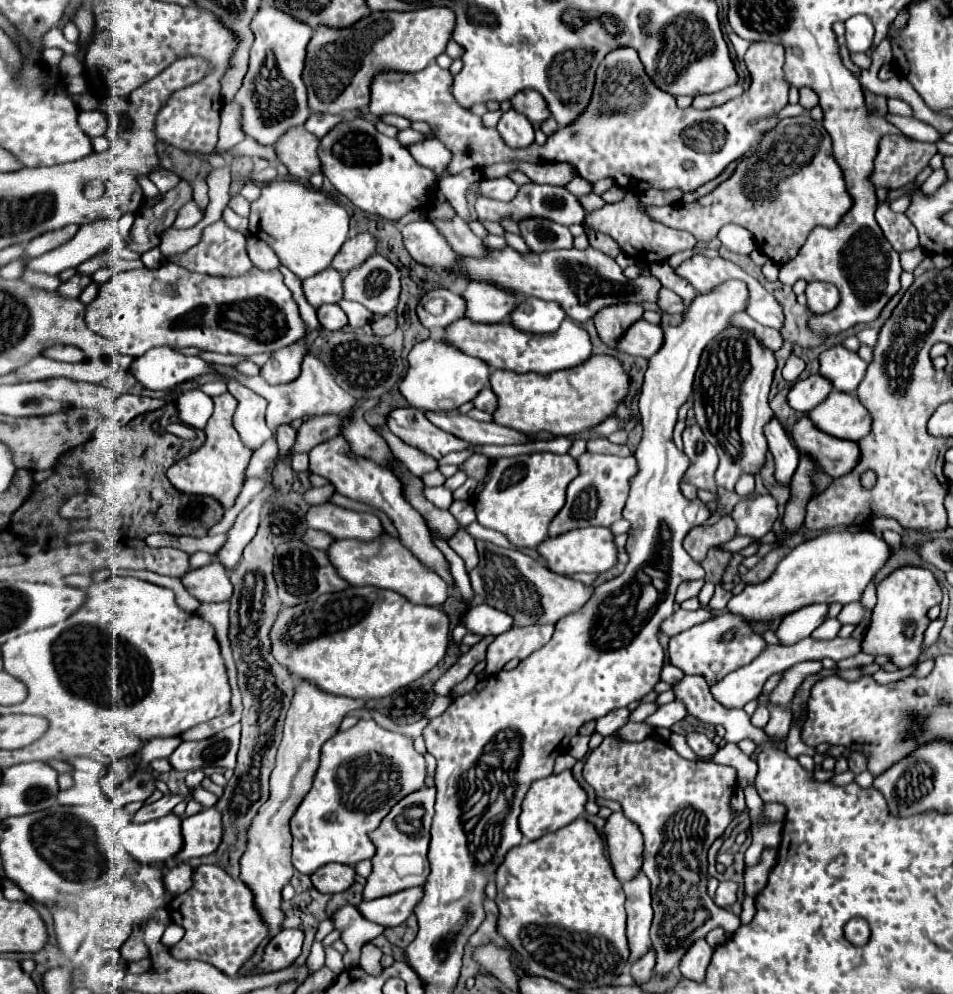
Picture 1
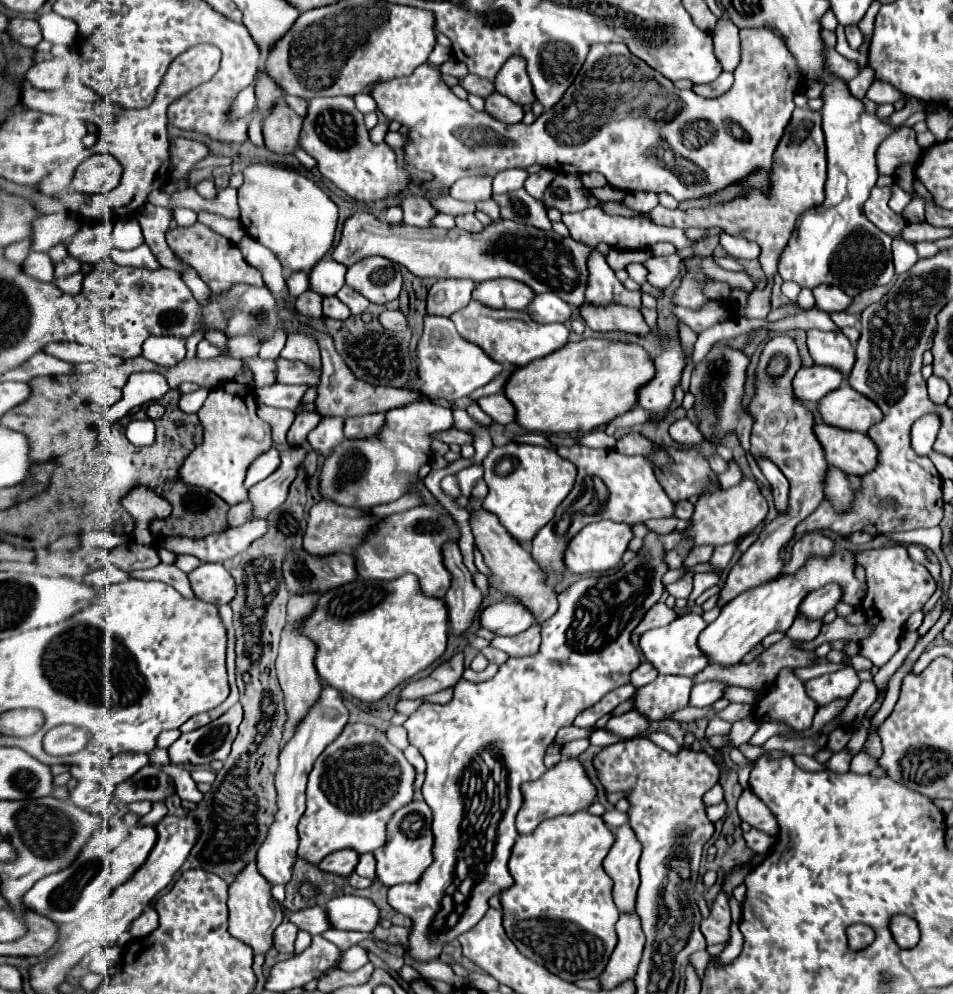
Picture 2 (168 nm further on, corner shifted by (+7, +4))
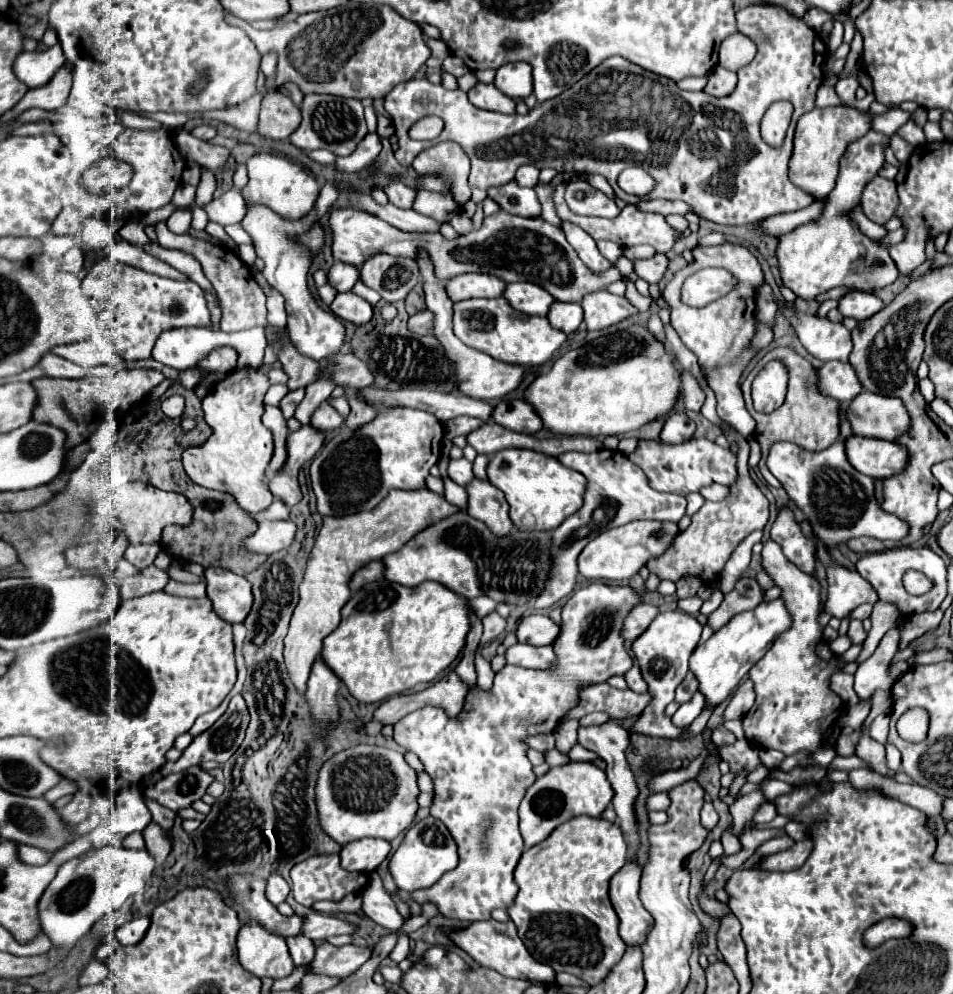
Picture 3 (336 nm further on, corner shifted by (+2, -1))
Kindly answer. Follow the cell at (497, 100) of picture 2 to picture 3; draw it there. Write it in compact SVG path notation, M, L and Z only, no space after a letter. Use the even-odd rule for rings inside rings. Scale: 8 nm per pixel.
M477 83L475 87L469 89L467 97L479 109L497 113L515 113L515 101L505 97L493 83Z

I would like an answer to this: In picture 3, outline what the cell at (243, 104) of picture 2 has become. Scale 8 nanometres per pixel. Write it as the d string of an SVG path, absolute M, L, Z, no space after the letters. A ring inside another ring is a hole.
M274 52L264 55L261 59L260 69L266 79L271 79L276 71L277 56Z

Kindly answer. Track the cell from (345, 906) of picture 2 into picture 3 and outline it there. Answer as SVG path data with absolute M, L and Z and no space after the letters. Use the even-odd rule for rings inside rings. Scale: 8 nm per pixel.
M311 911L303 917L303 927L301 927L301 933L305 937L309 937L311 941L323 941L327 937L333 937L333 935L351 935L355 931L355 927L347 921L341 921L333 915L323 915L323 913L317 913L317 911Z

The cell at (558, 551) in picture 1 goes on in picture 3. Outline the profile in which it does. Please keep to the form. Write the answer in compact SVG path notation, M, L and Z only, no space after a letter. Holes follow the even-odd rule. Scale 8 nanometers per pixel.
M633 521L621 527L605 529L601 535L589 541L587 547L581 551L579 573L583 577L599 575L599 577L587 577L587 579L603 579L603 581L631 579L633 575L639 573L641 567L647 565L651 557L663 555L677 535L679 535L679 527L677 523L671 523L671 521Z

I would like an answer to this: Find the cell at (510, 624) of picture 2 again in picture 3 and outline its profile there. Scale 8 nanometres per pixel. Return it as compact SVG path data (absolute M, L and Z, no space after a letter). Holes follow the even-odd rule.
M531 615L519 621L517 639L519 643L529 643L529 645L553 645L559 631L561 627L547 615Z

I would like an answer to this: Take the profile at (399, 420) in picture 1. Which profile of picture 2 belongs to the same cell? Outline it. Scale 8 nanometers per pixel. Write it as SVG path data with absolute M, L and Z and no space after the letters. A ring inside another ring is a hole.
M450 428L450 430L444 430L444 432L436 432L432 438L440 440L440 442L446 442L446 444L460 444L460 446L462 444L472 444L472 434L456 430L456 428Z

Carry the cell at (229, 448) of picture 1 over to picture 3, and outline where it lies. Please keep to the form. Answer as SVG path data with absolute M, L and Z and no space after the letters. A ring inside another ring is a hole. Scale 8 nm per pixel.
M275 361L275 365L261 365L261 367L255 367L255 369L233 369L233 371L229 371L225 375L225 379L221 379L203 399L205 421L213 429L213 435L203 445L189 447L183 453L183 469L197 485L233 495L237 499L237 503L249 513L265 511L273 503L273 493L265 485L265 469L267 469L267 465L273 457L273 435L261 423L261 415L265 411L263 397L265 397L267 389L271 387L267 373L273 367L281 369L281 363Z

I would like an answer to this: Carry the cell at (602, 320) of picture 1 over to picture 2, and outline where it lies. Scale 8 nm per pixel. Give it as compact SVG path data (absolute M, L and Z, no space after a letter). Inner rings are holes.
M592 252L588 258L590 280L586 288L586 304L592 306L610 306L610 304L624 304L632 308L642 308L640 292L624 288L624 284L614 276L612 268L606 264L606 258L600 252Z

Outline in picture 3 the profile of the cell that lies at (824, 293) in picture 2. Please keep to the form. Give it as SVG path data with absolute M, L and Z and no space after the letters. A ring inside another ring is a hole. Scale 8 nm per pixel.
M851 291L839 301L839 311L845 317L853 317L857 321L873 317L883 307L883 301L875 293L867 291Z

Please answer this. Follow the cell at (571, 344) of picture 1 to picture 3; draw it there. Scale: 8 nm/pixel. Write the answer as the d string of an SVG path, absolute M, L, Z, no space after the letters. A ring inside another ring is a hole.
M505 297L465 299L453 305L453 331L469 347L485 351L493 359L517 365L541 365L567 341L567 335L549 325L547 317L515 313Z

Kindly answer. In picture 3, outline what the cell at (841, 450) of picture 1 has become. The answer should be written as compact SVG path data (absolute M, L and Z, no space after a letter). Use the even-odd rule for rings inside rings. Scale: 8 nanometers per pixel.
M853 435L847 441L847 459L861 473L875 479L887 479L905 469L909 455L907 449L895 441Z

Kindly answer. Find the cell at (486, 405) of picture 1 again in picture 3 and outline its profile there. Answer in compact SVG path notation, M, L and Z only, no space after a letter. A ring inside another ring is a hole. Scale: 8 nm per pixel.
M503 399L493 411L493 421L515 431L535 435L543 429L543 421L531 403L523 399Z

